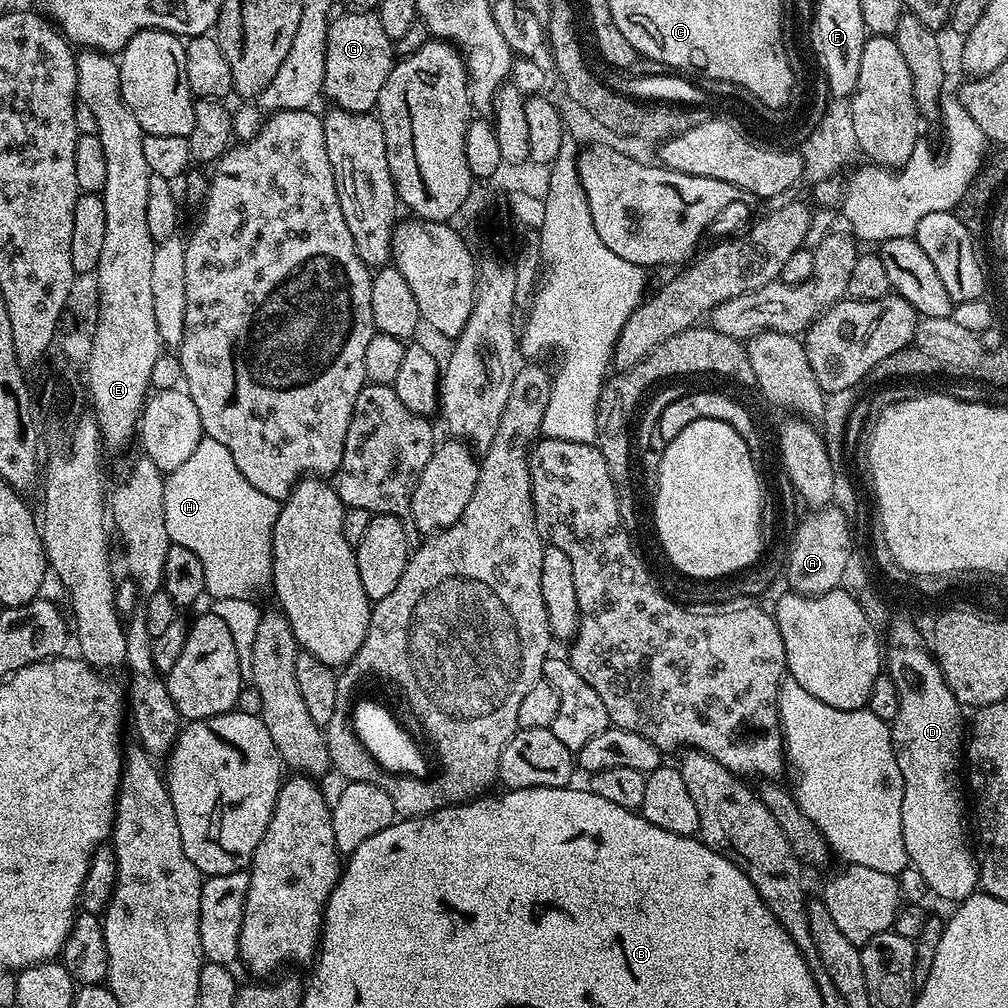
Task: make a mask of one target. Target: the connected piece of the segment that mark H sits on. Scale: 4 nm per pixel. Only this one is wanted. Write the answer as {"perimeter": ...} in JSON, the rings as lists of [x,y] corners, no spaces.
{"perimeter":[[[208,437],[198,444],[187,462],[165,477],[164,522],[171,543],[185,546],[202,561],[205,571],[205,593],[211,598],[248,598],[271,583],[272,540],[279,501],[255,489],[238,470],[228,447]]]}

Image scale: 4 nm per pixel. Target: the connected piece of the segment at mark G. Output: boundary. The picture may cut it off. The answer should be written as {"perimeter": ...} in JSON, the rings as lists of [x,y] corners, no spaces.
{"perimeter":[[[351,11],[342,13],[340,17],[337,15],[329,23],[323,95],[329,96],[335,107],[347,112],[371,113],[394,63],[394,42],[386,30],[382,30],[382,22],[375,11]]]}

